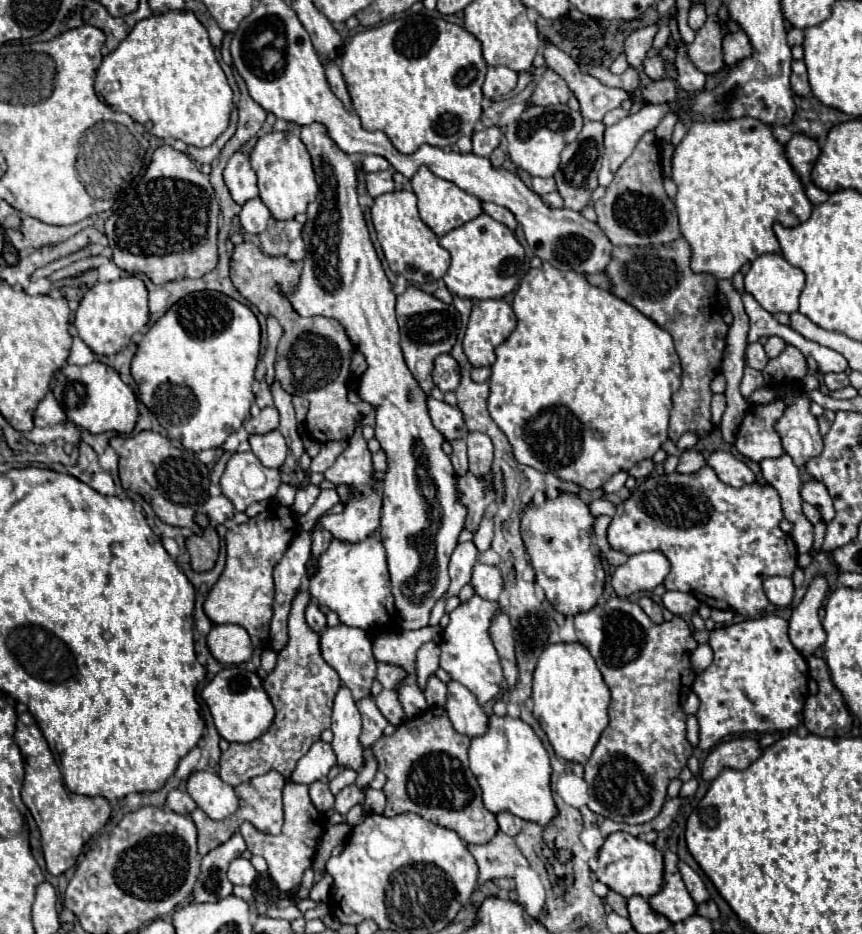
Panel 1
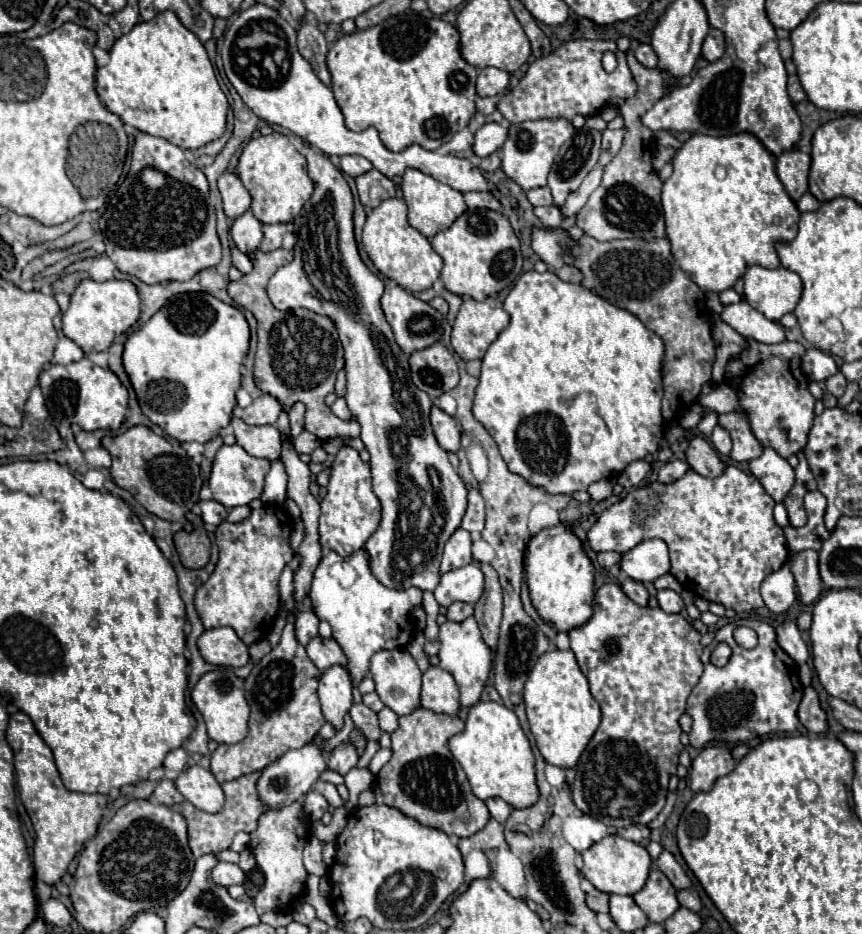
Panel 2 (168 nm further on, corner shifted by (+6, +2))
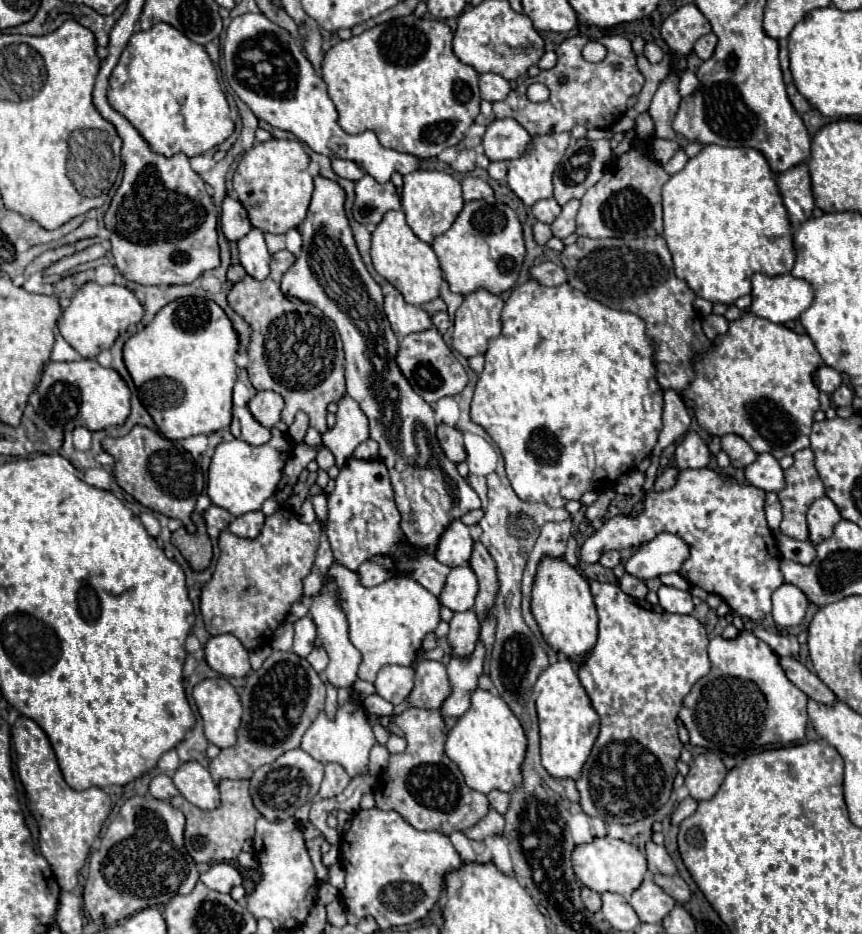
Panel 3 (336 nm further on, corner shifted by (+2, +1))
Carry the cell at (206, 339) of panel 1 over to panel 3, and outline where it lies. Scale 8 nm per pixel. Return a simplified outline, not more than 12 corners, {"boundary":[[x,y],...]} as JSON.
{"boundary":[[202,297],[124,345],[166,439],[228,429],[238,333]]}

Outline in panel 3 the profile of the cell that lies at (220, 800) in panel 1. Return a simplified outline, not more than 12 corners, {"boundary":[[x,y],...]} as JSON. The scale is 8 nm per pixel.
{"boundary":[[198,761],[172,777],[178,791],[200,809],[220,805],[218,783]]}

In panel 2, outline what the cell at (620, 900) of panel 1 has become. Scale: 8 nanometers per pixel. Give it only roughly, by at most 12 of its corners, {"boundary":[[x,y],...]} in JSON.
{"boundary":[[600,890],[586,894],[594,912],[608,912],[608,894]]}

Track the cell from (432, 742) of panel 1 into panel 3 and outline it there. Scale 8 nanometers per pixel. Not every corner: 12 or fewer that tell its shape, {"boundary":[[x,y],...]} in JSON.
{"boundary":[[444,715],[394,719],[390,755],[376,807],[444,835],[484,819],[488,797],[444,751]]}

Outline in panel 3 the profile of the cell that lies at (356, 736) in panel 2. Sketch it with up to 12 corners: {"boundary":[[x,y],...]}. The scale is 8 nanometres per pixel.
{"boundary":[[350,699],[320,713],[302,749],[320,763],[366,773],[376,743],[366,709]]}

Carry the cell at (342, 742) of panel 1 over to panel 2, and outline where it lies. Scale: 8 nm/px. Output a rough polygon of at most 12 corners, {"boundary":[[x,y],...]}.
{"boundary":[[338,664],[320,674],[326,720],[342,728],[352,706],[352,680]]}

